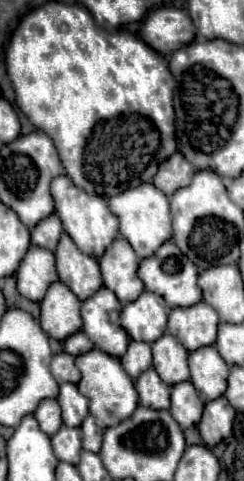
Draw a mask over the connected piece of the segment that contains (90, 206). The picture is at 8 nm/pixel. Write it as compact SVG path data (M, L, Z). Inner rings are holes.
M68 176L54 178L54 182L50 184L50 190L52 190L52 198L56 202L56 214L62 218L64 232L70 234L74 244L84 254L100 258L104 254L104 250L112 244L112 240L118 236L118 218L110 212L106 200L98 194L86 194L82 188L74 186Z

